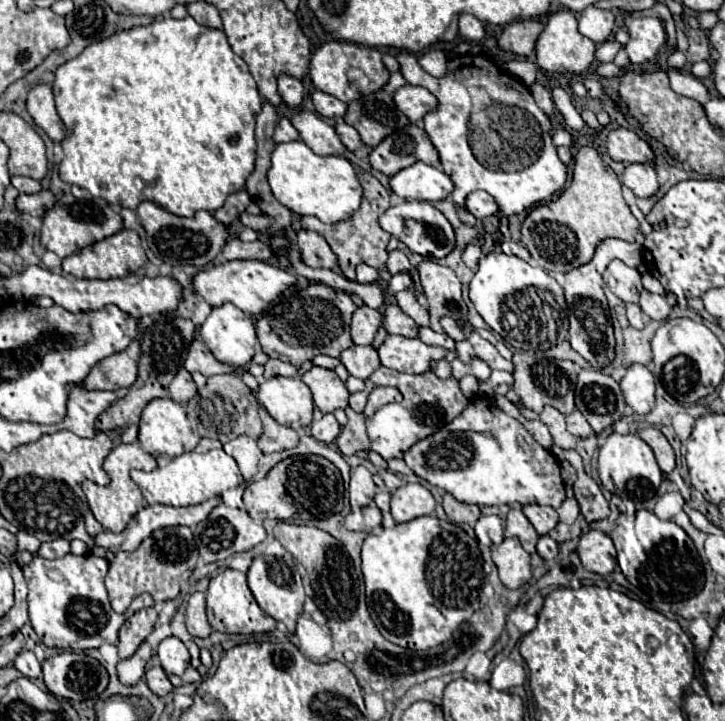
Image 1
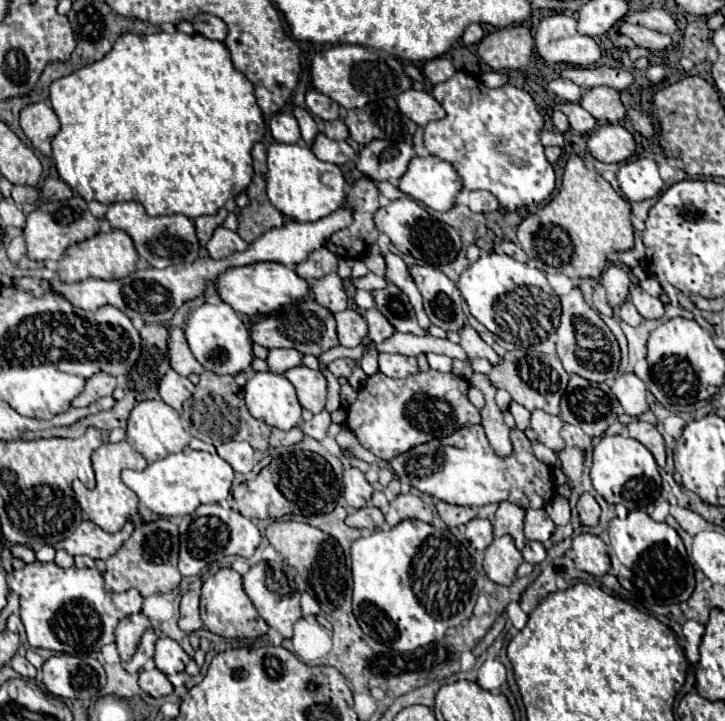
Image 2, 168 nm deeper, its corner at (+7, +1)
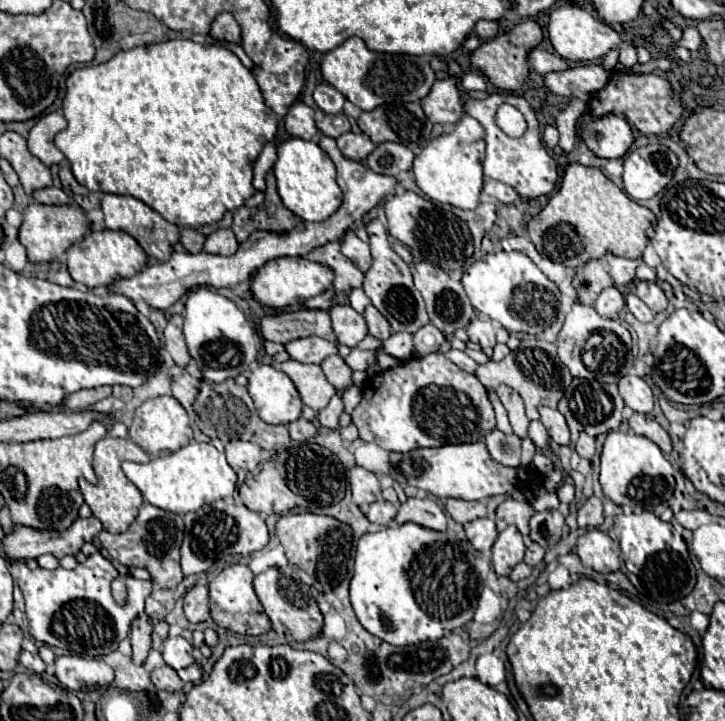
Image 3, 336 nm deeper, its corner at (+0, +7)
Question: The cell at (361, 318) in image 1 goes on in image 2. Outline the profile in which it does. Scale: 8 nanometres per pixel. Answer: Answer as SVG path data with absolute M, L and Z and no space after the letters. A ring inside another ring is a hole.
M347 308L343 312L335 312L335 320L339 342L347 348L359 346L361 338L367 334L367 322L361 316L361 312L355 308Z

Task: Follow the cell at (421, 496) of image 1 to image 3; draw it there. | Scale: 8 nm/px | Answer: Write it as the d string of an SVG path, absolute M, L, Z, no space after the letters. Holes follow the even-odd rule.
M408 498L398 514L396 514L396 522L398 524L406 524L406 522L414 522L418 526L424 526L428 530L436 530L436 532L446 532L446 516L442 512L442 508L426 498L426 500L420 500L420 498Z

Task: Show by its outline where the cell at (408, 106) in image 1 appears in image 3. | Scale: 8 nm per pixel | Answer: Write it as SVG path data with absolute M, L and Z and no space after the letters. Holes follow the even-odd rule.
M448 76L446 80L436 80L430 94L420 102L426 118L438 124L456 124L464 114L464 104L458 92L458 76Z

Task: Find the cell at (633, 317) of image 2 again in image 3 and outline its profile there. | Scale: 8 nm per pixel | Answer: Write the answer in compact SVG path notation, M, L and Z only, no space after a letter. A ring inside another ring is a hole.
M636 294L626 296L626 306L636 316L636 320L640 320L640 322L652 322L654 320L654 312Z

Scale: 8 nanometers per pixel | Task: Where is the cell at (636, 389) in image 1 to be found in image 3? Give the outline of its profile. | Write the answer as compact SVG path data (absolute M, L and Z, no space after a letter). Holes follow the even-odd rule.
M624 376L618 382L618 390L620 390L620 396L624 398L626 406L630 406L634 412L642 412L642 414L652 412L654 396L652 396L650 386L642 378Z

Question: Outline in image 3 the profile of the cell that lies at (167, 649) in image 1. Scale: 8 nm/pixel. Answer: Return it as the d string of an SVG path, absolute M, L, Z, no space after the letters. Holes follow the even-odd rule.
M182 636L166 638L162 644L162 656L168 666L174 666L174 670L182 670L194 662L192 658L192 644L184 640Z

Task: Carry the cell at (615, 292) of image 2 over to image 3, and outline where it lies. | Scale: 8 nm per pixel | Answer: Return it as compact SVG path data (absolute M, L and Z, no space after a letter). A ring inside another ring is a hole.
M616 286L606 288L594 302L594 310L604 318L614 318L624 308L626 308L626 302L624 302L624 298L622 298L622 294L618 292Z

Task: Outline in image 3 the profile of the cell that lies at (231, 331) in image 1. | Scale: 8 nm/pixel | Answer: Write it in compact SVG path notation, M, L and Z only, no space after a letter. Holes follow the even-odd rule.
M194 288L188 292L186 300L186 312L184 312L184 338L188 344L190 356L196 360L200 372L204 378L220 384L228 378L236 378L242 372L250 368L250 364L256 360L256 332L246 322L244 314L238 310L238 306L224 298L218 292L210 292L210 288Z

